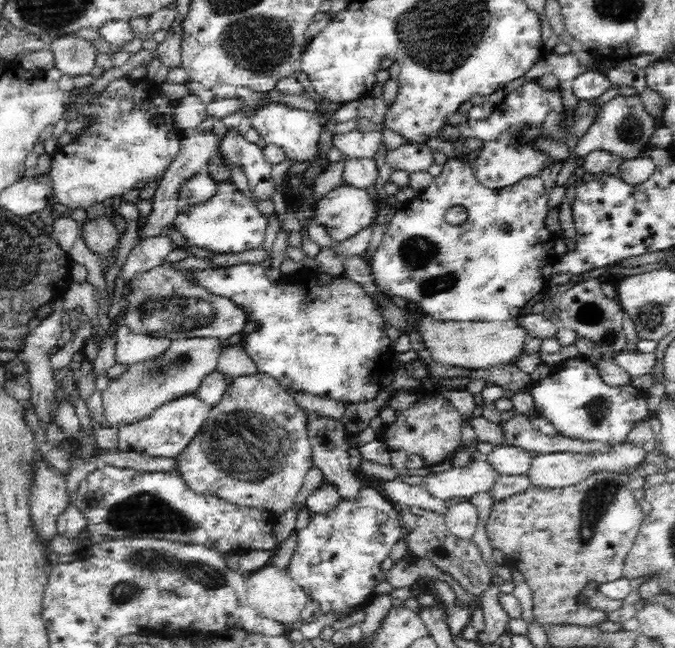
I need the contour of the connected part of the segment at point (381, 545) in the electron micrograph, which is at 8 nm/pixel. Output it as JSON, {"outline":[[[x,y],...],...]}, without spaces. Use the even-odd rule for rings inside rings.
{"outline":[[[366,485],[363,490],[359,492],[358,496],[355,498],[341,498],[341,502],[338,504],[338,507],[335,507],[333,510],[327,511],[325,514],[316,514],[315,516],[310,517],[310,522],[308,522],[308,526],[306,528],[302,528],[302,530],[297,531],[296,538],[296,546],[294,554],[291,557],[289,565],[286,567],[287,574],[294,580],[296,585],[299,585],[310,600],[318,602],[320,605],[320,609],[322,612],[326,614],[326,612],[352,612],[352,610],[360,610],[360,608],[364,608],[364,604],[368,603],[368,600],[372,600],[370,596],[375,594],[375,588],[379,583],[385,581],[385,574],[380,567],[380,564],[384,562],[384,559],[388,557],[390,554],[390,550],[392,550],[392,546],[400,540],[400,538],[404,537],[402,532],[403,523],[402,518],[400,517],[400,512],[397,506],[388,498],[386,495],[379,490],[379,488],[374,488],[373,486]]]}

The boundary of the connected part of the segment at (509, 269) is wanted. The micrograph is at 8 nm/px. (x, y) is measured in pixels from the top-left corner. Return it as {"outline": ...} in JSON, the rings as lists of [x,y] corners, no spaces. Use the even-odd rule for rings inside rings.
{"outline":[[[457,157],[448,158],[443,164],[443,169],[439,176],[433,177],[433,181],[430,186],[426,187],[426,190],[416,194],[407,203],[402,203],[400,209],[396,210],[392,220],[388,222],[388,226],[385,228],[385,232],[382,237],[380,246],[372,252],[369,260],[369,271],[372,278],[379,288],[379,292],[387,298],[406,298],[418,306],[426,306],[430,312],[430,316],[442,321],[509,321],[516,319],[520,314],[520,310],[526,306],[527,302],[530,302],[538,292],[543,291],[549,284],[551,278],[552,269],[556,266],[557,262],[561,259],[561,256],[556,254],[555,250],[555,238],[554,233],[544,223],[544,219],[548,216],[550,207],[548,206],[548,195],[551,193],[546,187],[544,187],[544,179],[541,175],[534,175],[523,178],[516,182],[515,185],[506,186],[503,189],[490,189],[474,176],[474,169],[471,168],[472,164],[466,162],[466,160],[459,159]],[[502,226],[509,226],[509,230],[504,231]]]}

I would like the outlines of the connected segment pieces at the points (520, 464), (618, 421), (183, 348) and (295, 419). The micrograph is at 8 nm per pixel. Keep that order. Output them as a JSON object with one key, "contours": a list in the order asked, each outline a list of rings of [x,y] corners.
{"contours":[[[[511,445],[496,446],[485,457],[489,464],[502,476],[520,476],[531,468],[534,455]]],[[[584,356],[566,360],[564,366],[552,369],[549,375],[531,385],[537,413],[547,418],[558,434],[575,441],[620,444],[630,428],[639,420],[651,416],[646,402],[646,390],[632,386],[608,386],[598,374],[596,365]]],[[[180,338],[171,341],[158,358],[130,364],[119,377],[110,378],[110,384],[101,392],[103,416],[109,426],[133,425],[176,398],[194,395],[202,379],[217,369],[223,349],[220,342],[217,338]]],[[[266,373],[237,376],[209,412],[200,432],[176,460],[176,472],[196,494],[216,495],[236,506],[273,511],[280,517],[295,506],[306,474],[314,467],[312,443],[308,436],[306,411],[284,387]]]]}

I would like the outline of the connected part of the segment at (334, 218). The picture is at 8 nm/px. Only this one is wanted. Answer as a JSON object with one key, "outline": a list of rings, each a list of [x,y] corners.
{"outline":[[[342,184],[329,191],[316,206],[309,224],[320,224],[330,233],[334,244],[346,242],[368,225],[372,225],[378,210],[376,198]]]}

